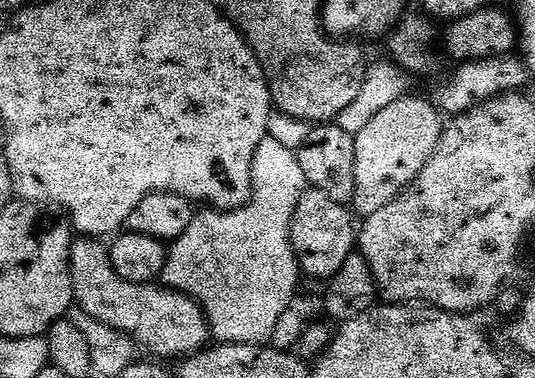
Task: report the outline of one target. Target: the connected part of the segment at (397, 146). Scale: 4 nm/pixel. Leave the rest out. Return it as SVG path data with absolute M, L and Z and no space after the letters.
M405 95L397 103L389 103L369 122L369 127L355 138L355 200L353 209L364 218L381 211L381 207L398 197L425 163L435 153L443 138L444 118L434 104L419 97Z

